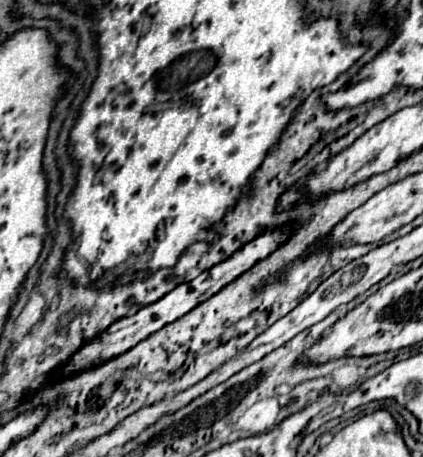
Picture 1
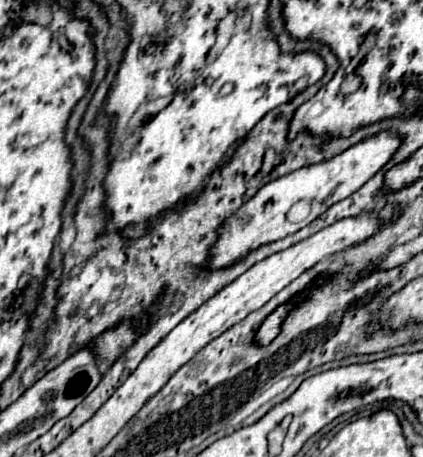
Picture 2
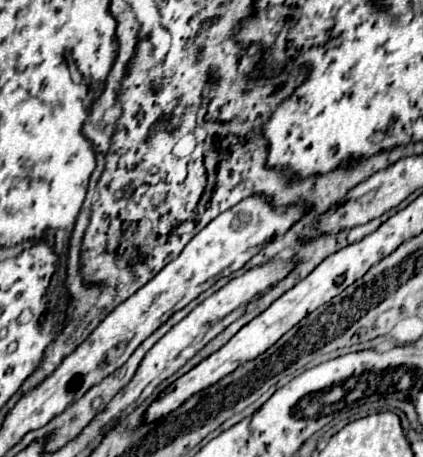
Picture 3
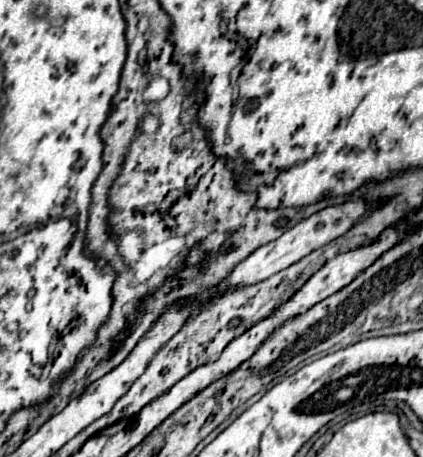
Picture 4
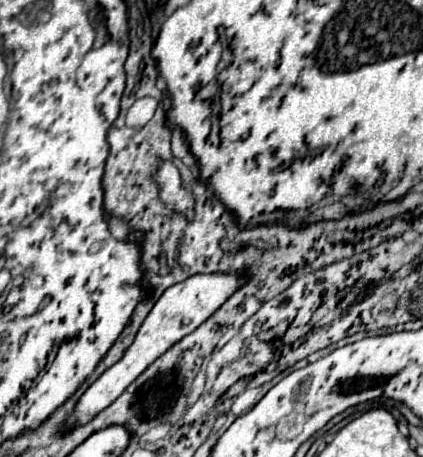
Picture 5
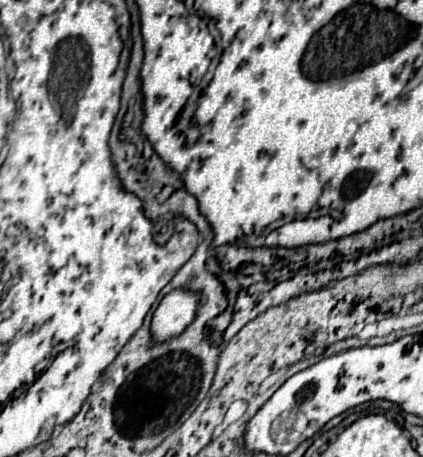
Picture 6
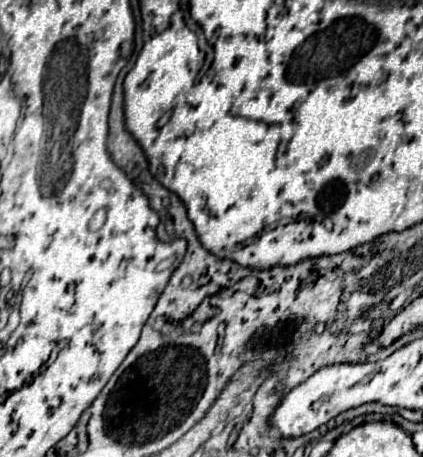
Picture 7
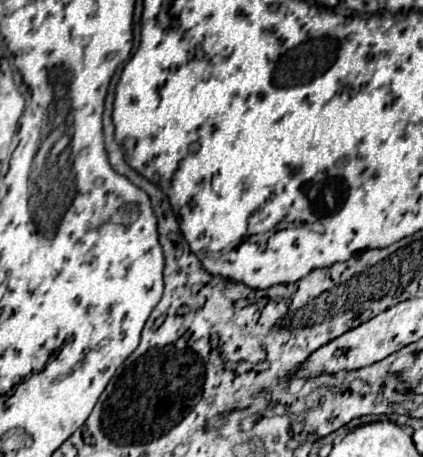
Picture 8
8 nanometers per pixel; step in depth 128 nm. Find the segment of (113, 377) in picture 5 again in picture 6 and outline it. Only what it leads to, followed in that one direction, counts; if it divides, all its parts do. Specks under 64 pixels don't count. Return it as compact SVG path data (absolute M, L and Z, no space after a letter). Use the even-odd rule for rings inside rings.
M174 290L168 296L164 296L152 320L154 340L164 342L172 336L178 336L194 320L196 306L198 294L190 290Z

